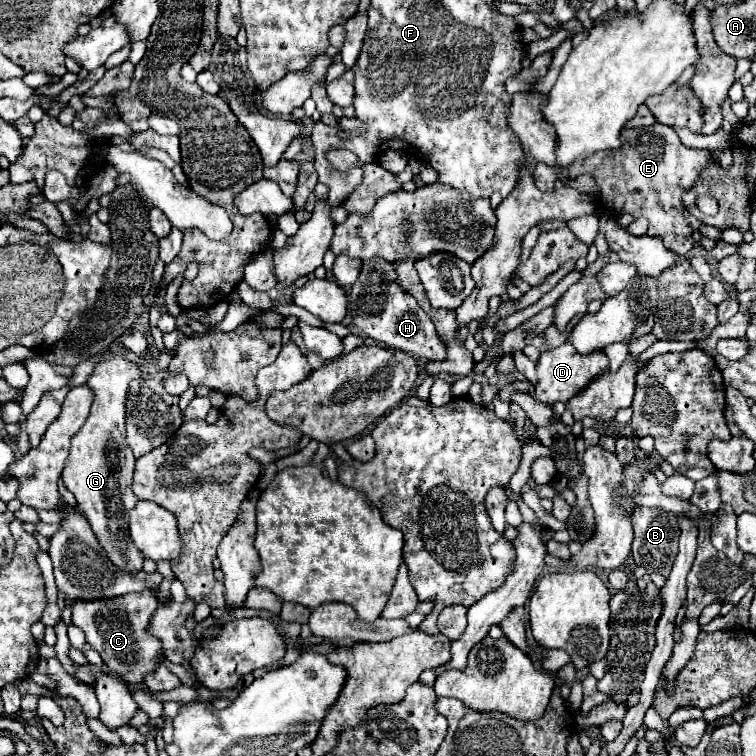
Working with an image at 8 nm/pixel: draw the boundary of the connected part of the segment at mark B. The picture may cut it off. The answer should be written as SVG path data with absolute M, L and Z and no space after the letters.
M638 506L632 512L632 524L634 524L634 542L632 542L632 556L638 566L642 566L646 572L658 572L664 578L670 576L674 558L678 554L678 536L680 526L674 514L660 510L660 508L644 508Z

